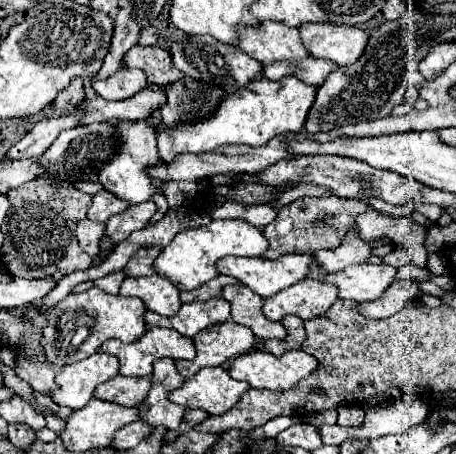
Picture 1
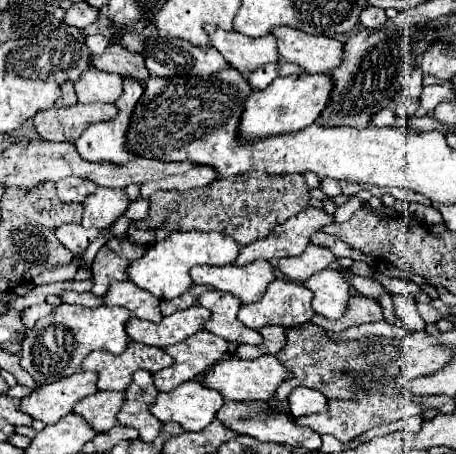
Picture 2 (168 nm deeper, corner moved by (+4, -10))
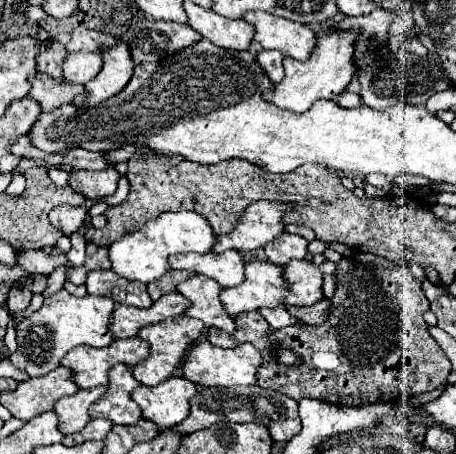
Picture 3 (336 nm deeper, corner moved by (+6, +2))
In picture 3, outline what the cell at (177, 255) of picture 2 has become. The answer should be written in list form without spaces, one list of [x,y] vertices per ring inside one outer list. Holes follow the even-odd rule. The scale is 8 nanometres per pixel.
[[[189,210],[165,212],[157,220],[147,222],[145,228],[127,234],[123,240],[113,242],[109,246],[109,258],[111,258],[113,270],[119,276],[149,284],[165,276],[165,272],[169,272],[169,262],[167,262],[169,256],[179,252],[211,252],[215,240],[217,236],[213,234],[213,228],[209,228],[203,216]]]

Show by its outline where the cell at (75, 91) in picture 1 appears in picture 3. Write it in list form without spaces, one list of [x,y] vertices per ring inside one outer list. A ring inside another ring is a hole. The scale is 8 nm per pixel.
[[[51,40],[47,50],[43,54],[37,56],[37,70],[47,74],[47,76],[53,76],[53,80],[61,80],[61,82],[67,82],[65,76],[61,76],[61,64],[65,62],[63,58],[67,56],[67,50],[63,44],[59,44],[57,40]]]

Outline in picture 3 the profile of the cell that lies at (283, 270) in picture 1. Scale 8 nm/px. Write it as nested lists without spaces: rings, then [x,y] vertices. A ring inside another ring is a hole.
[[[227,250],[223,254],[177,254],[169,256],[175,270],[191,270],[217,280],[223,288],[233,288],[245,280],[245,258],[241,252]]]

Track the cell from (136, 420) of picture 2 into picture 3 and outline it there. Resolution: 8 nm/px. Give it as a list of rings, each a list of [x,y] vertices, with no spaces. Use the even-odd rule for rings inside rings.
[[[117,364],[109,374],[109,390],[101,396],[89,410],[91,418],[109,418],[115,424],[135,424],[141,420],[141,408],[131,398],[133,388],[139,388],[137,380],[131,376],[131,368]]]

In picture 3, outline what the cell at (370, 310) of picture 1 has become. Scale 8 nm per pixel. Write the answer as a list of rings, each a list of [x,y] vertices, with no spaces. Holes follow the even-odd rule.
[[[321,300],[317,302],[315,306],[287,306],[287,310],[297,316],[299,320],[303,320],[305,324],[311,324],[311,326],[317,326],[317,324],[323,324],[327,320],[327,314],[329,314],[329,308],[331,308],[331,300]]]

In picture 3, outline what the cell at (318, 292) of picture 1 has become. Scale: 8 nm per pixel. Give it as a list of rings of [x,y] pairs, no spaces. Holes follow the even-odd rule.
[[[249,262],[245,266],[245,284],[237,288],[223,288],[221,304],[231,316],[249,310],[275,308],[285,306],[285,292],[289,292],[289,284],[285,284],[283,266],[275,266],[269,262]]]

